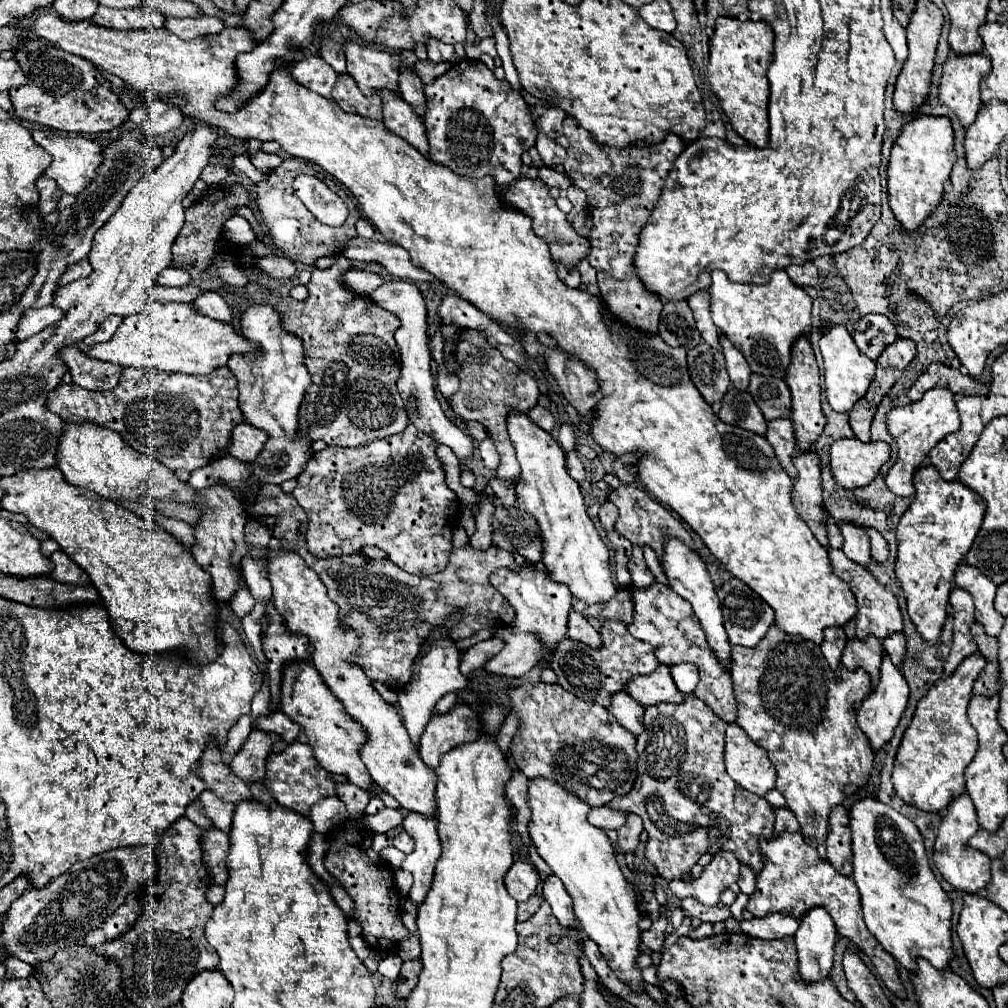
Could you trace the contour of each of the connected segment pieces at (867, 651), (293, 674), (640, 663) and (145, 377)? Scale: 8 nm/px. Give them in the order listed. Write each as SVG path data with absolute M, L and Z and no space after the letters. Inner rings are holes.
M876 637L866 639L848 639L846 647L842 651L842 663L852 671L856 667L862 667L872 675L872 685L878 681L878 669L880 669L880 657L882 657L882 643Z
M292 661L284 667L280 683L280 711L302 727L302 731L308 735L308 743L312 745L318 763L326 771L346 775L350 783L374 791L376 783L372 783L358 755L362 741L366 741L366 733L346 715L343 705L330 693L330 689L326 689L326 683L310 661Z
M604 621L600 627L602 649L590 649L590 645L582 645L582 641L570 641L566 637L558 643L558 649L550 657L550 667L558 677L558 685L566 691L574 693L584 701L594 701L598 705L610 707L610 697L616 691L622 691L632 675L646 675L658 667L658 659L654 649L644 641L632 637L624 623L618 621Z
M124 367L120 383L112 391L86 391L74 383L60 383L56 389L48 393L46 405L50 411L60 415L64 421L92 421L106 429L116 431L132 449L138 453L146 453L162 461L168 469L184 469L196 471L208 465L210 457L226 445L232 429L244 421L242 411L238 409L238 389L236 389L234 373L228 367L218 367L214 373L202 375L186 375L186 373L162 373L158 369L134 369Z

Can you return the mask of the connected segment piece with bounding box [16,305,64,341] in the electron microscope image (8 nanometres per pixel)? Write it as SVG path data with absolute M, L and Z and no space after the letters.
M48 305L48 307L40 307L40 309L26 309L20 323L18 323L16 337L20 341L28 339L28 337L40 333L44 327L56 323L62 317L64 317L64 313L56 305Z

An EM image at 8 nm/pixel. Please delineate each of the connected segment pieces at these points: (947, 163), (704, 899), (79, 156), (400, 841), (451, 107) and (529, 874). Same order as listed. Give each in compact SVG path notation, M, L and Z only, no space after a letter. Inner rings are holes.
M918 117L902 129L898 139L894 141L886 175L890 209L906 233L916 231L922 221L930 217L930 211L938 207L938 201L942 201L944 183L950 179L954 161L954 133L948 117Z
M720 849L716 853L716 857L704 867L702 875L692 881L692 883L682 883L682 881L668 881L668 889L678 897L696 897L700 903L710 905L710 907L722 907L722 891L730 885L738 881L738 859L734 857L734 853ZM718 855L726 855L726 859L718 857Z
M36 129L32 131L32 139L46 151L52 155L52 163L46 167L44 177L54 179L58 183L58 187L70 195L78 195L96 175L96 167L102 161L102 147L86 137L62 137L52 133L50 129Z
M402 831L400 835L394 837L394 845L396 845L400 851L404 851L404 853L412 853L412 849L414 849L414 839L412 839L406 831Z
M458 61L454 67L446 73L434 79L424 87L426 95L426 135L430 143L430 161L442 163L450 167L458 175L470 175L470 177L494 177L498 185L508 185L520 177L520 155L528 151L536 143L538 131L534 129L530 107L522 99L522 95L506 81L498 81L494 73L482 65L480 61Z
M516 861L508 869L508 873L504 877L504 883L506 883L508 893L516 901L526 901L530 895L536 893L538 885L540 885L540 875L538 875L538 871L530 863Z

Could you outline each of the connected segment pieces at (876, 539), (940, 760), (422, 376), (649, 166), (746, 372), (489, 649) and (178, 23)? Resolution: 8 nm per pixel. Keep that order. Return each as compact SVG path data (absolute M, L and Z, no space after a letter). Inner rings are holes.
M862 525L862 529L868 533L870 543L872 543L872 559L874 559L876 563L886 561L886 559L888 559L888 543L886 543L886 539L884 539L874 527Z
M978 653L966 657L950 677L942 677L934 683L918 701L916 713L896 751L892 771L894 789L904 803L922 811L942 813L952 799L966 791L964 769L970 765L978 749L976 731L968 721L966 707L972 697L972 685L984 663L984 657Z
M394 279L394 281L384 281L374 293L372 293L372 301L394 313L400 319L400 329L396 331L396 343L400 347L400 355L402 355L402 375L398 379L398 393L404 399L410 423L416 425L416 429L420 429L422 433L428 433L434 437L434 441L444 443L448 447L452 447L452 451L458 455L458 459L470 459L472 457L472 439L466 431L462 431L458 425L454 425L442 411L440 401L436 399L436 391L434 391L434 379L430 373L430 347L428 347L428 311L426 311L426 303L424 297L420 293L420 289L404 279Z
M572 117L566 119L564 135L570 139L570 149L564 169L572 185L580 187L588 197L588 213L594 221L594 229L588 237L588 261L598 271L600 297L624 323L656 333L662 301L660 297L654 297L654 293L650 293L642 281L638 281L634 273L634 253L640 231L650 219L654 203L658 203L668 171L672 169L676 157L686 149L686 141L674 133L668 133L660 143L636 141L626 149L616 149L594 141L594 137L574 123Z
M720 337L720 345L722 345L722 353L726 357L726 369L728 369L728 375L734 383L734 387L740 391L746 391L748 377L752 371L750 371L746 359L742 357L742 351L736 349L734 345L730 345L730 341L726 341L726 337Z
M496 637L484 641L484 643L476 643L476 645L472 645L472 647L466 649L464 655L462 655L460 673L462 673L464 677L468 677L472 671L480 669L492 655L496 655L502 647L504 647L504 643L502 643L500 639L496 639Z
M200 11L198 17L186 17L186 19L168 17L164 27L182 39L194 39L208 33L220 33L226 27L226 23L220 17L210 17Z

